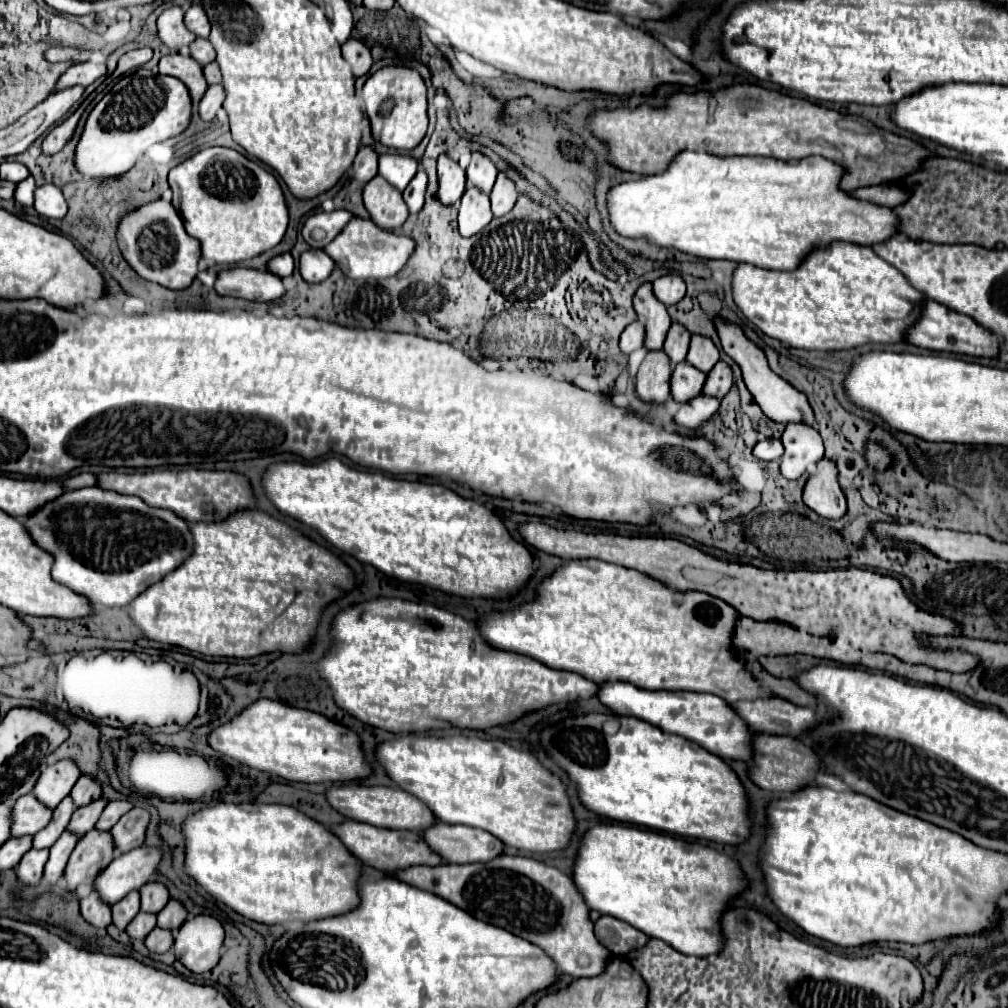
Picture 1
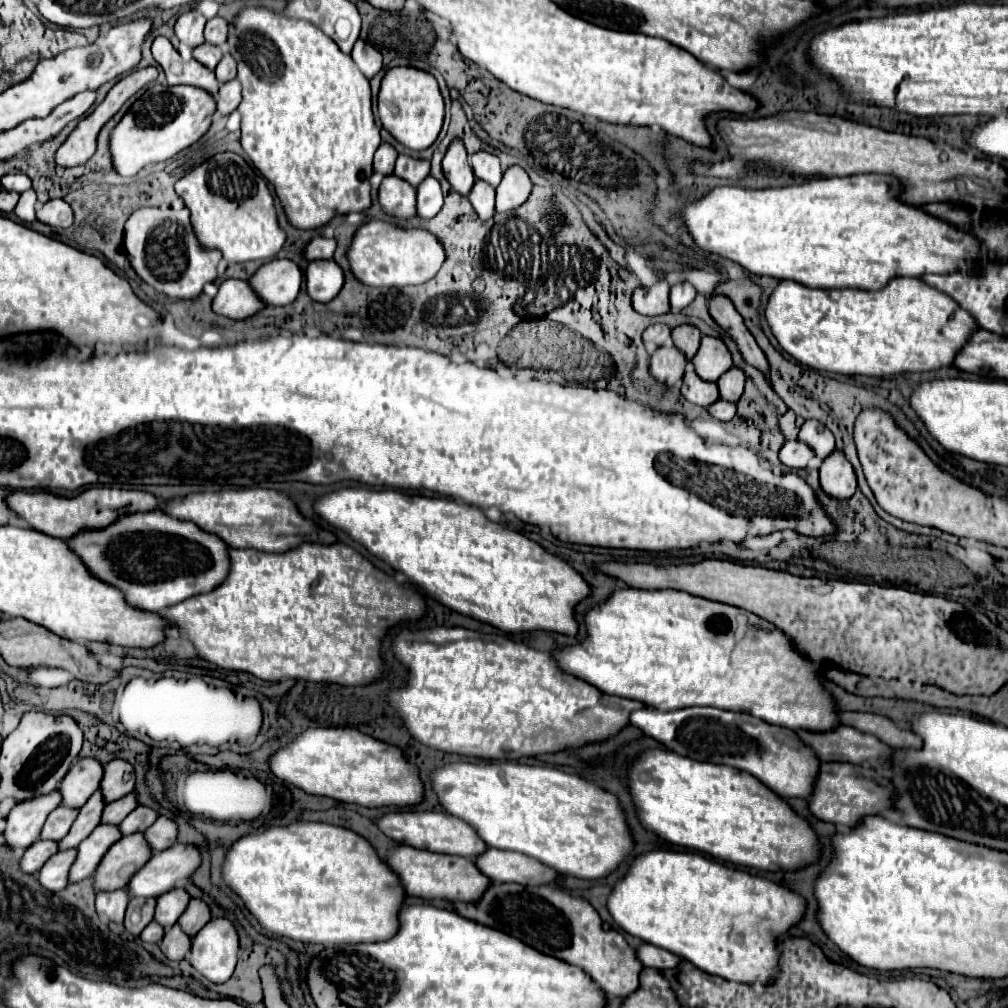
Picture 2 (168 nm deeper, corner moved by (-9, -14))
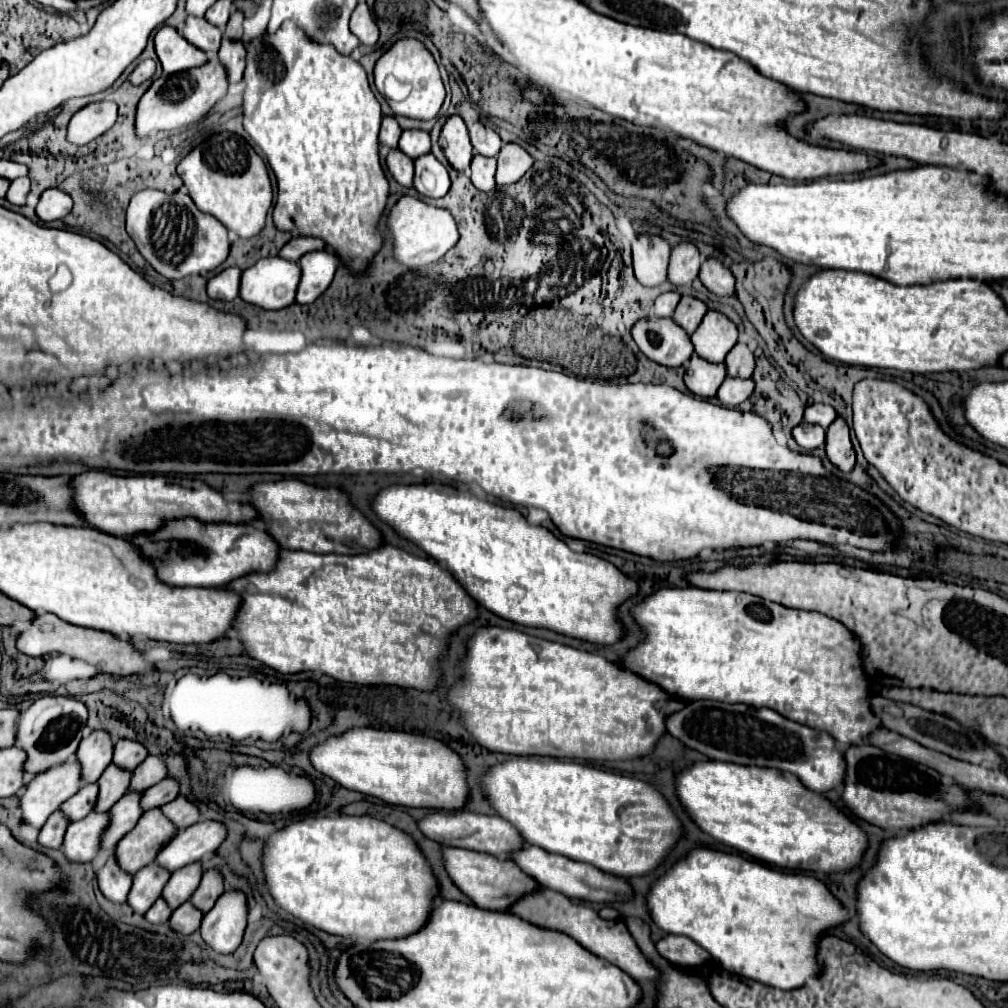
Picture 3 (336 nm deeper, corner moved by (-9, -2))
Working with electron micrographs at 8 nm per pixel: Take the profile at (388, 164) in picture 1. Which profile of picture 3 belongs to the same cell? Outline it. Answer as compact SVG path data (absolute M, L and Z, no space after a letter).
M404 130L398 142L398 148L410 158L418 158L430 152L430 132L426 130Z

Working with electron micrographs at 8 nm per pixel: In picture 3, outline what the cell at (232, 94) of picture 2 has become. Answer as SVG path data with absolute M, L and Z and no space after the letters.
M222 40L218 50L220 62L228 68L228 80L238 82L246 68L246 48L242 40Z

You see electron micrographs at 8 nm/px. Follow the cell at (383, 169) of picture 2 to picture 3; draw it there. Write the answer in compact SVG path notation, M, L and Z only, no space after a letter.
M384 116L382 126L380 126L380 142L388 148L396 148L400 134L402 134L402 128L398 126L396 118L394 116Z

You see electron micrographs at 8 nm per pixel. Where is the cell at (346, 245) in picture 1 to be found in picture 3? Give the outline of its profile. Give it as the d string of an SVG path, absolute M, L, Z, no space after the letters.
M402 196L390 212L390 232L394 238L396 260L406 266L424 266L442 258L460 238L454 216L444 210L430 206L414 196Z

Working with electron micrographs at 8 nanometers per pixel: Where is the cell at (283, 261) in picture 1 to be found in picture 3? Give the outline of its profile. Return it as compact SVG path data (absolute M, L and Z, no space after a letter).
M280 256L262 258L242 272L240 298L266 310L280 310L294 302L300 266Z

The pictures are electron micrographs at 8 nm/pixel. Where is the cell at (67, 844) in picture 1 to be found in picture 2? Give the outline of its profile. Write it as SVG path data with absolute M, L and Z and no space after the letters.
M100 824L98 828L94 828L94 832L86 840L82 840L82 844L76 848L78 854L76 854L76 860L70 868L68 884L80 882L80 880L92 876L98 862L102 860L102 856L110 848L110 844L114 844L120 838L122 838L122 834L118 832L118 826Z

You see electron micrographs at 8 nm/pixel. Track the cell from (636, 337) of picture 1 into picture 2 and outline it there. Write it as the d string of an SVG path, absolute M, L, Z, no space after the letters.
M664 324L648 326L642 334L642 340L644 340L644 346L646 346L648 354L652 354L656 348L660 348L664 344L666 336L668 336L668 326L664 326Z

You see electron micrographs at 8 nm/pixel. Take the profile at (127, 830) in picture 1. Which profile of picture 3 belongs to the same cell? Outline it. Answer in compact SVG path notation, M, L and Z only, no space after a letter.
M178 796L176 800L172 800L166 806L162 806L162 812L170 820L174 820L178 830L188 828L188 826L192 826L192 824L196 824L200 820L200 810L184 796Z

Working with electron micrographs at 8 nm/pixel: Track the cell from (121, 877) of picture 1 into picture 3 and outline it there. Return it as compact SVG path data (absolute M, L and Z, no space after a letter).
M202 820L186 830L178 830L178 834L160 850L156 856L156 864L174 872L186 864L202 860L206 854L218 850L218 846L226 840L228 830L222 822Z

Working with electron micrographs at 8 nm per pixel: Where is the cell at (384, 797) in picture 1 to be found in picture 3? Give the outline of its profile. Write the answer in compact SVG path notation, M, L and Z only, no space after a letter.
M456 810L456 812L434 812L422 820L418 820L420 830L444 844L444 846L456 846L456 848L466 848L466 850L476 850L476 852L490 852L492 856L498 858L506 858L510 852L520 850L526 846L526 840L522 840L522 836L518 836L518 830L502 820L500 816L482 816L482 814L474 814L468 810Z

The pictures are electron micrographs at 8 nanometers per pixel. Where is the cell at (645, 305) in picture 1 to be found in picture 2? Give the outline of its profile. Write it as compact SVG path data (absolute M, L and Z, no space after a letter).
M660 280L658 284L654 284L652 288L638 288L632 296L632 304L634 310L644 314L644 316L662 316L670 312L670 304L668 304L668 282Z

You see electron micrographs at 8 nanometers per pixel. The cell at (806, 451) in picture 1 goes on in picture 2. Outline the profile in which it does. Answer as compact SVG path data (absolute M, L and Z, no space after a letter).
M806 420L802 424L802 428L800 428L798 440L802 440L804 444L808 444L816 452L816 456L820 460L824 460L826 456L830 456L834 452L834 436L818 420Z

